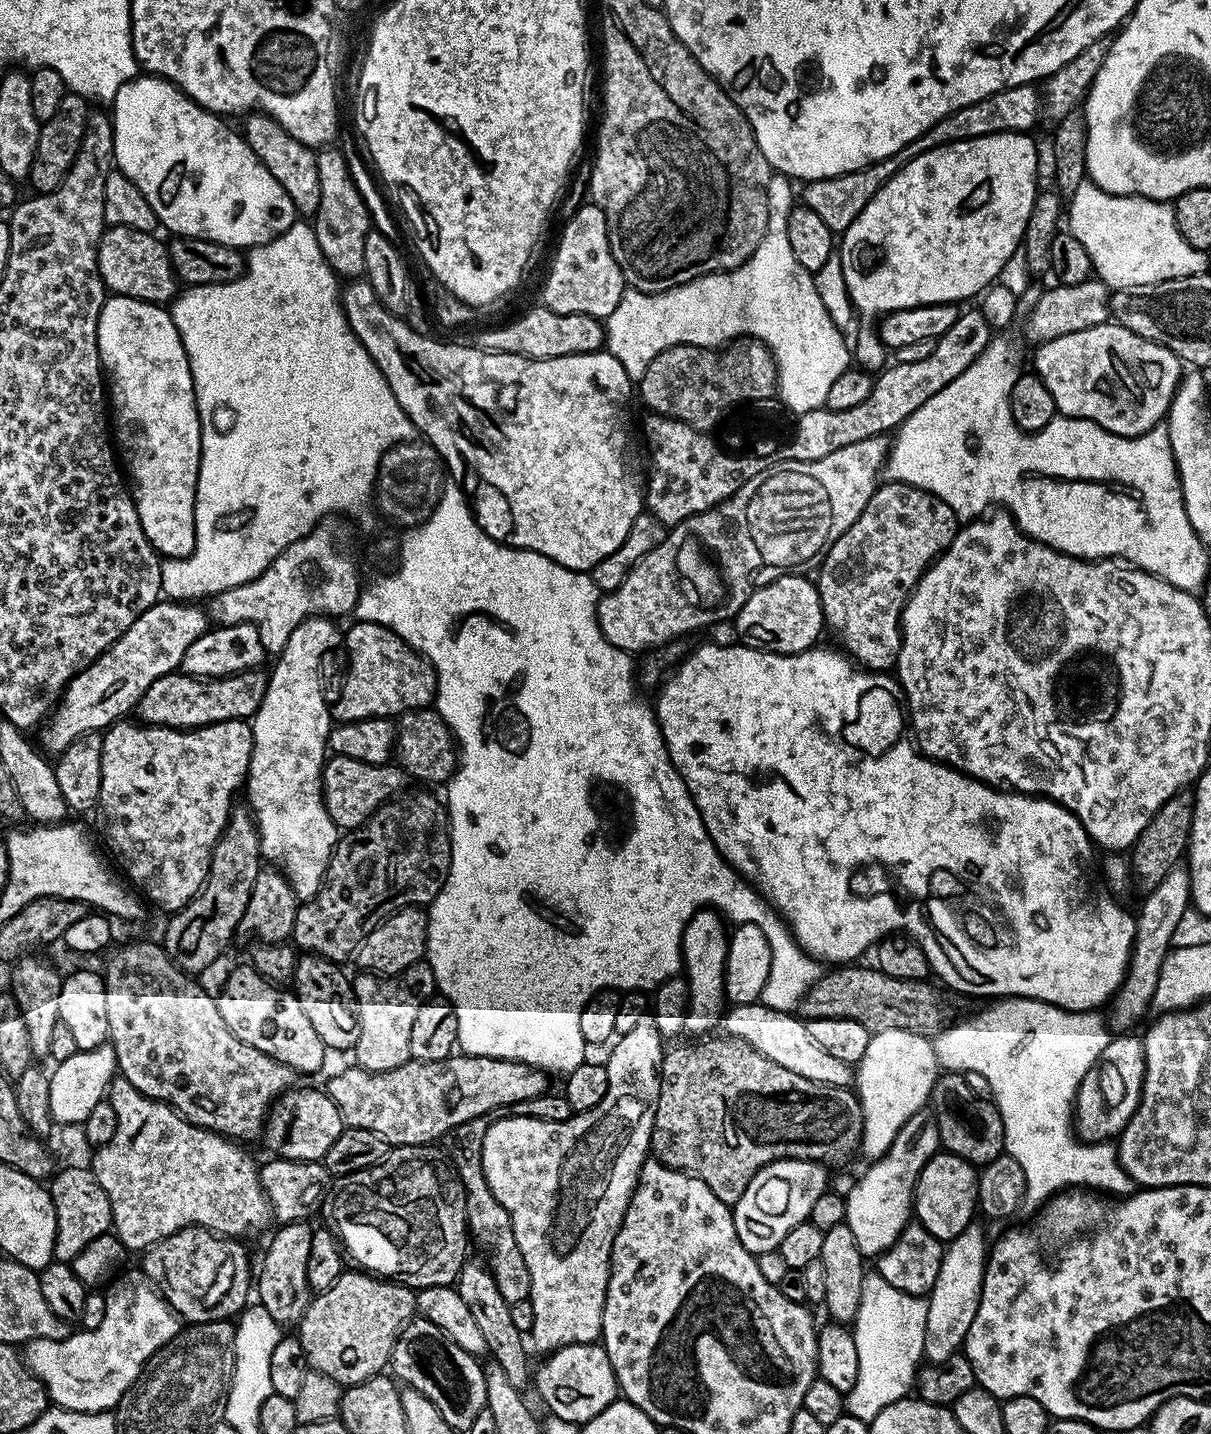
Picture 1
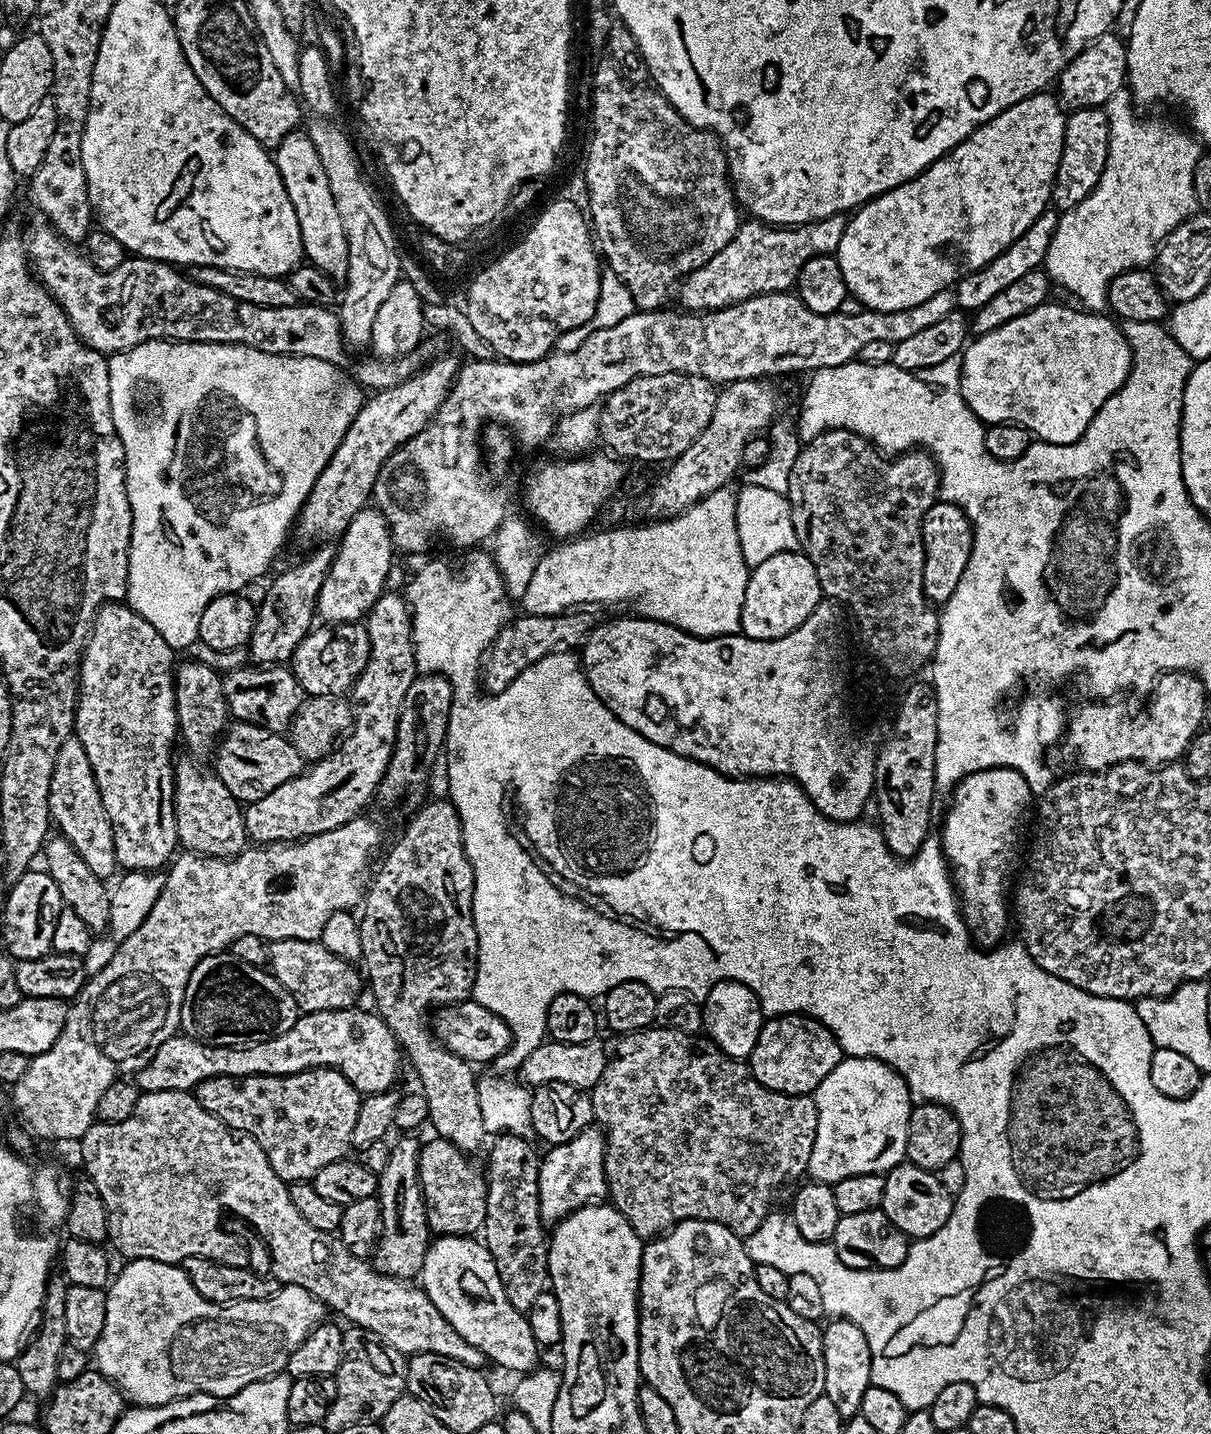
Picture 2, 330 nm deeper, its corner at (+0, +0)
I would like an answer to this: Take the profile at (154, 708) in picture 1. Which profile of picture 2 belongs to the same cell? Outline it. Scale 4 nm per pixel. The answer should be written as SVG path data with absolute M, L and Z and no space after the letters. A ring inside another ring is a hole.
M313 547L305 555L308 556L305 560L298 561L293 568L288 568L273 578L264 601L259 601L252 638L246 648L246 652L252 655L253 665L284 666L291 661L294 650L302 642L302 638L306 638L314 627L314 621L318 616L316 611L318 594L332 565L333 555L331 547Z

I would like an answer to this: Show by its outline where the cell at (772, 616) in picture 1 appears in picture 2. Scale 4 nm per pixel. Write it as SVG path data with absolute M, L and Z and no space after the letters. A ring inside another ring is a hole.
M799 550L774 554L774 558L766 558L762 566L751 569L746 577L740 632L751 640L777 640L805 624L821 602L818 574L807 554Z

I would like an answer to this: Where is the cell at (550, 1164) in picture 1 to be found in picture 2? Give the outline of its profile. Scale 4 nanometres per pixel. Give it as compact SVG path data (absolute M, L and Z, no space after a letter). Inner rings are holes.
M589 1126L570 1142L553 1144L543 1153L538 1178L540 1219L559 1222L564 1217L585 1208L588 1204L601 1203L608 1196L608 1179L604 1169L606 1137L599 1127Z

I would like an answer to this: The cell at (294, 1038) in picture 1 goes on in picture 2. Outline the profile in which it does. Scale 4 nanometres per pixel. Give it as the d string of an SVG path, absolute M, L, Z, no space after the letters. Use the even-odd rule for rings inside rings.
M227 951L217 952L213 955L202 958L198 966L190 974L186 982L182 1010L180 1011L180 1028L183 1035L193 1036L203 1044L214 1046L242 1046L243 1044L257 1044L266 1042L278 1034L286 1034L290 1026L294 1026L298 1009L294 998L278 982L271 971L261 966L250 966L250 962L238 962Z

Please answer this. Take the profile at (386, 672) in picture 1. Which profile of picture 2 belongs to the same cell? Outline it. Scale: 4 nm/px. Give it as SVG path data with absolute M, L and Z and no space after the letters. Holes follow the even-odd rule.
M363 623L316 626L294 650L290 667L308 696L344 696L366 670L369 658L370 634Z

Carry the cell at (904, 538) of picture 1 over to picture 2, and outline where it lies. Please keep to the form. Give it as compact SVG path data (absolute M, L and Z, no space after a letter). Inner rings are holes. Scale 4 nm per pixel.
M937 502L926 510L926 518L922 522L922 542L924 543L924 593L928 603L942 606L958 590L958 582L962 582L962 574L966 570L966 562L970 562L972 553L972 524L963 508L953 504Z

